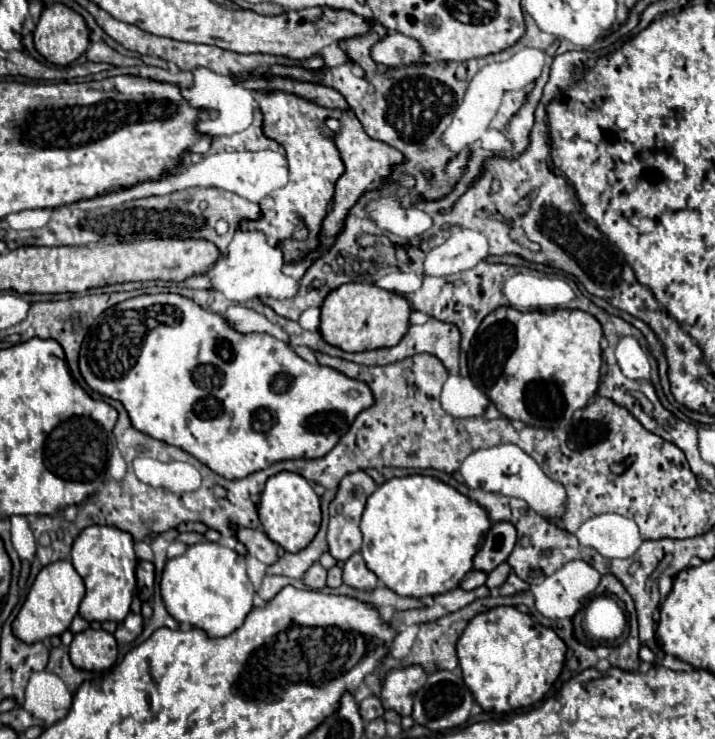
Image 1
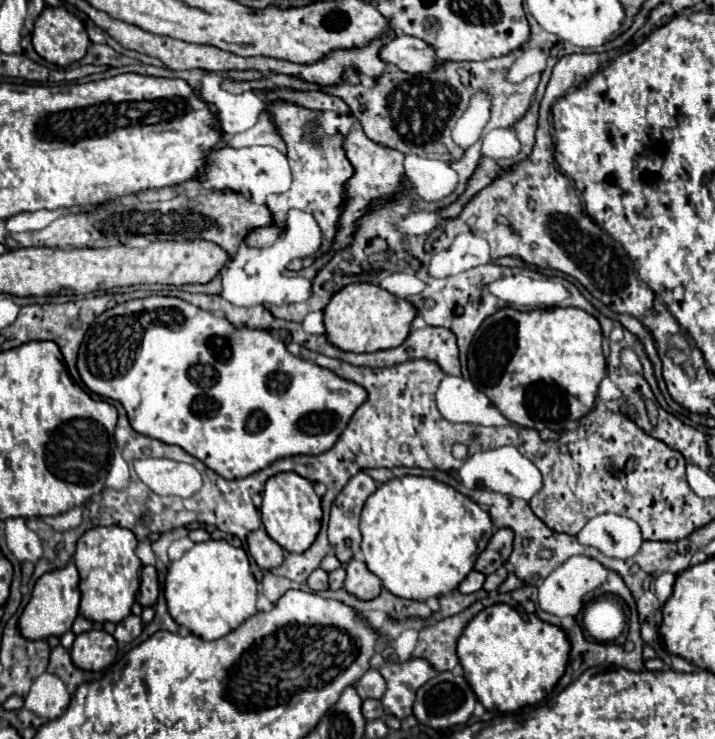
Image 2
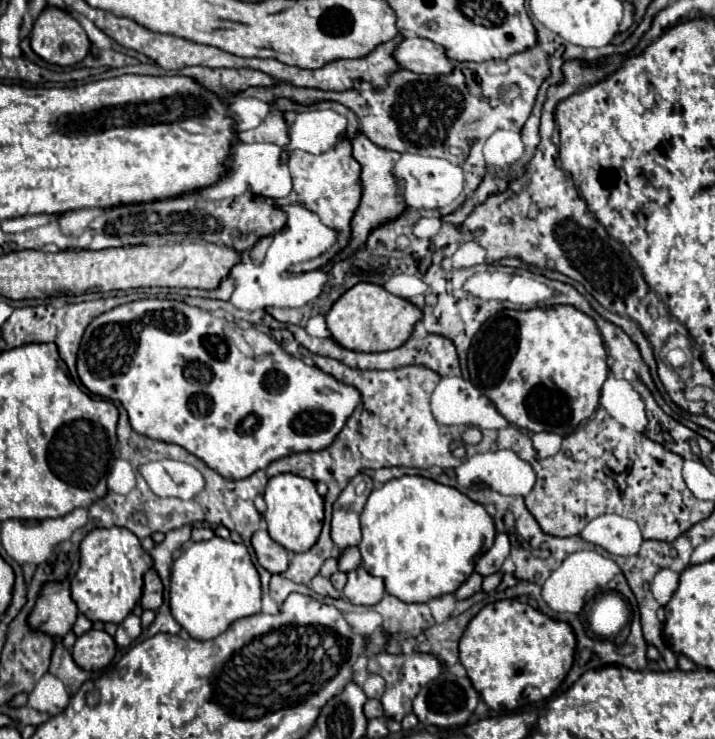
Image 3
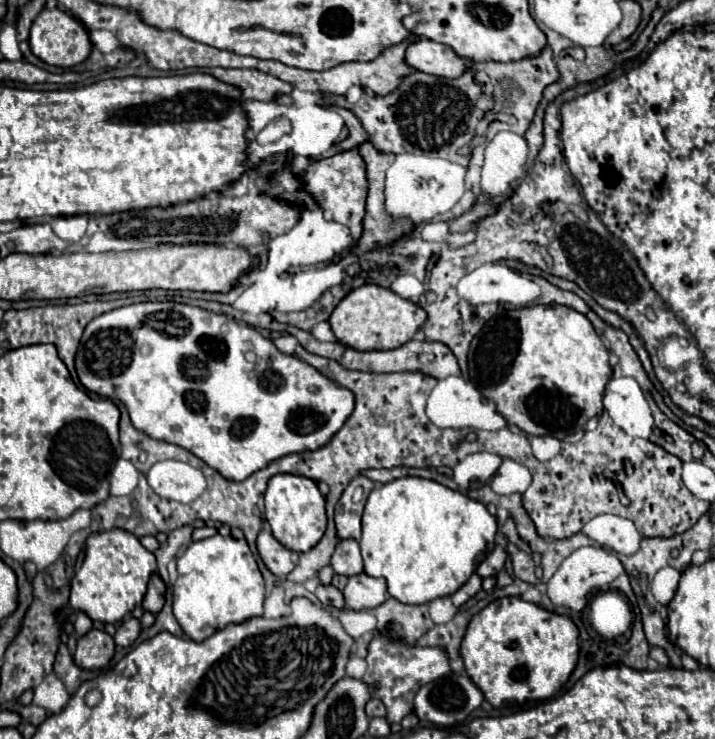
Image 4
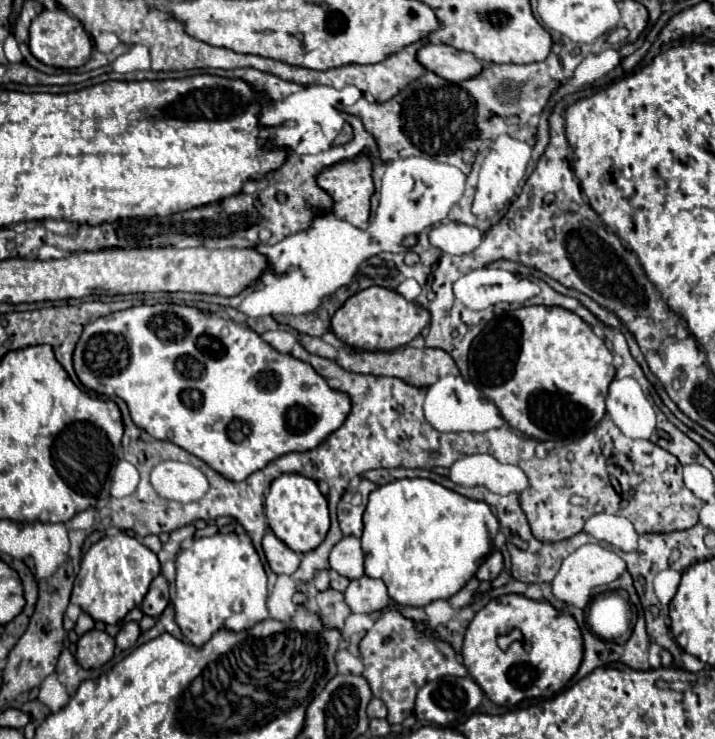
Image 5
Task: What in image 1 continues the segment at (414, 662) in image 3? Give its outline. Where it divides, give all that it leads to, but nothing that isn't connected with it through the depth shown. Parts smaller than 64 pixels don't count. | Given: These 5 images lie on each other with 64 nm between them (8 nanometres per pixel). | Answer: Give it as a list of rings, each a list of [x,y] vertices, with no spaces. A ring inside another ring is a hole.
[[[394,668],[384,678],[384,688],[380,694],[384,710],[394,710],[400,716],[412,714],[414,694],[424,686],[426,672],[420,668]]]

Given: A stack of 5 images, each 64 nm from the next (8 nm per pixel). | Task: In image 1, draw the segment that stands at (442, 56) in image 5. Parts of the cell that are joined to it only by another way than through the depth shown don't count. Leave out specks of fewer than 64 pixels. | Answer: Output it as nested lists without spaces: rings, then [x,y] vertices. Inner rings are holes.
[[[392,32],[372,48],[372,58],[386,66],[416,66],[424,62],[424,48],[416,40]]]

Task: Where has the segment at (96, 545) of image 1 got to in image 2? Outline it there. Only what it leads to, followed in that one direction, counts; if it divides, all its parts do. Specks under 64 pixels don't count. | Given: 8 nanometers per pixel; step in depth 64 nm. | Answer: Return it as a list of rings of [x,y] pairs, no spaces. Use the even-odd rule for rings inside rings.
[[[98,526],[88,530],[80,540],[74,562],[80,574],[80,614],[92,622],[122,622],[136,600],[140,588],[142,562],[136,556],[136,536],[120,526]]]

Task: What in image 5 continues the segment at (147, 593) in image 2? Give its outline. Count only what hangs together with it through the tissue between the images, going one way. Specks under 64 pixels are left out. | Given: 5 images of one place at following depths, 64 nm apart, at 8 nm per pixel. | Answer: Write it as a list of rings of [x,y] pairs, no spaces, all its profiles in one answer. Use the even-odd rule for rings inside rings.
[[[158,574],[150,584],[148,594],[144,596],[142,612],[152,618],[158,618],[166,610],[168,602],[170,602],[170,582],[166,580],[164,574]]]

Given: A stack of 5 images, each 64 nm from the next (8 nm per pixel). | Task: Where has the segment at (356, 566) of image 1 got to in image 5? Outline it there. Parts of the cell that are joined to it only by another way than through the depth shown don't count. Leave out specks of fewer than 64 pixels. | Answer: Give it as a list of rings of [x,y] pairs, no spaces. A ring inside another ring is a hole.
[[[368,576],[350,580],[350,586],[346,588],[344,596],[346,596],[346,604],[350,606],[350,610],[358,614],[370,614],[390,604],[390,596],[386,592],[384,582],[368,578]]]

